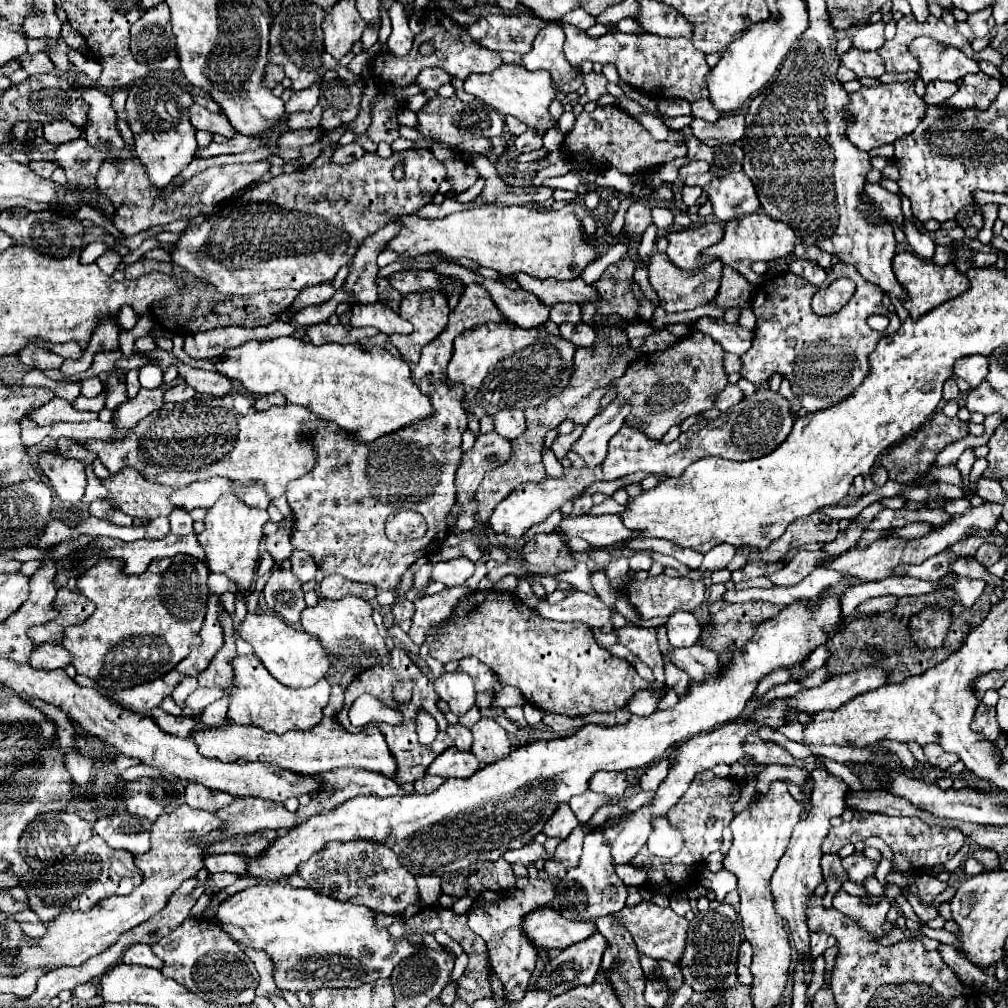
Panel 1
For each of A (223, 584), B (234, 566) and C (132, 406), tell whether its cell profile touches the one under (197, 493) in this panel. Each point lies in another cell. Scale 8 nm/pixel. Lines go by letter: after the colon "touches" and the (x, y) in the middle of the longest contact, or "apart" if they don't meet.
A: apart
B: touches (215, 502)
C: apart

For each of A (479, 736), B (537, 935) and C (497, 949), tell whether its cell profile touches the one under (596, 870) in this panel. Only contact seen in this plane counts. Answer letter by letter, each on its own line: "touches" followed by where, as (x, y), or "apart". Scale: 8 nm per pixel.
A: apart
B: touches (572, 918)
C: touches (556, 891)

